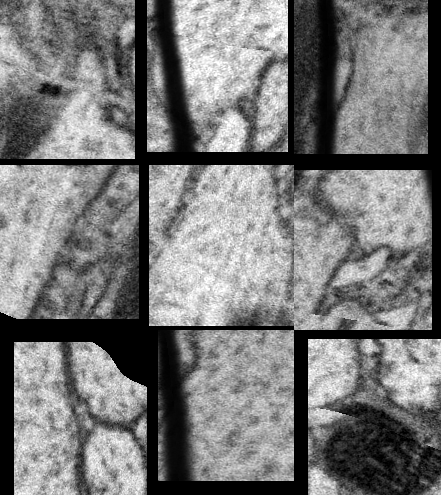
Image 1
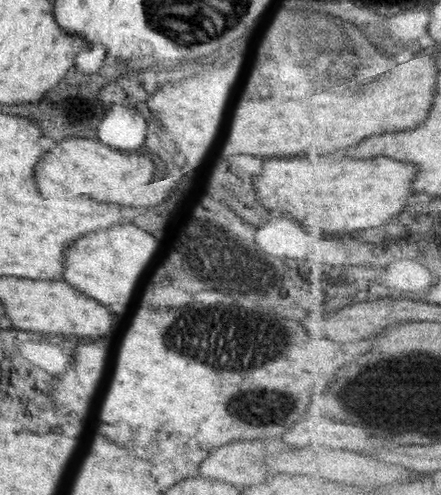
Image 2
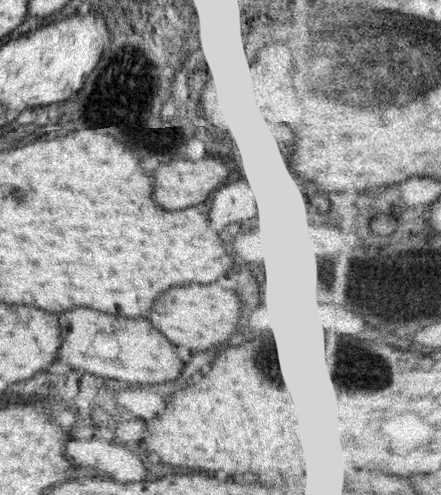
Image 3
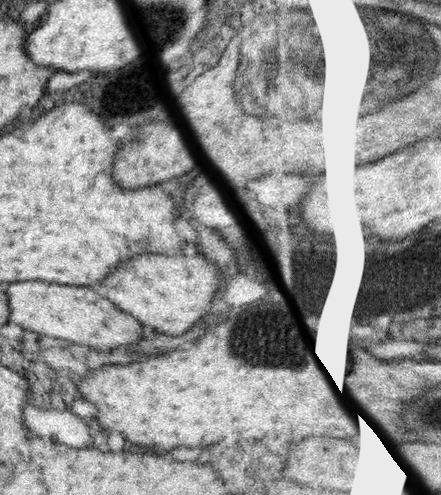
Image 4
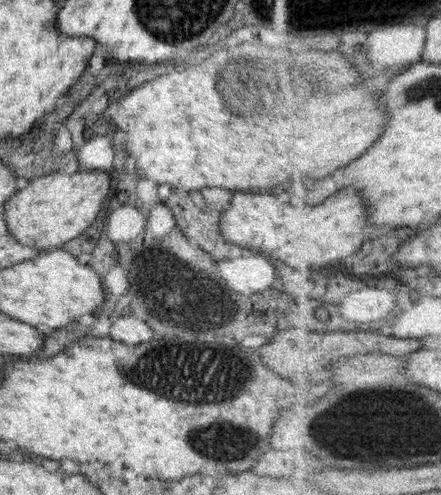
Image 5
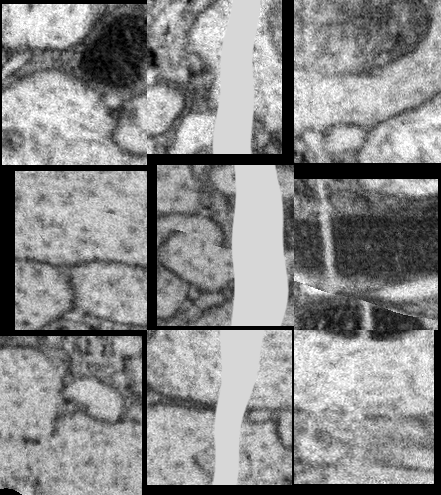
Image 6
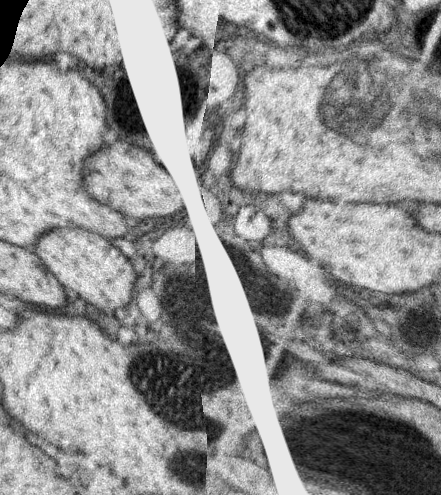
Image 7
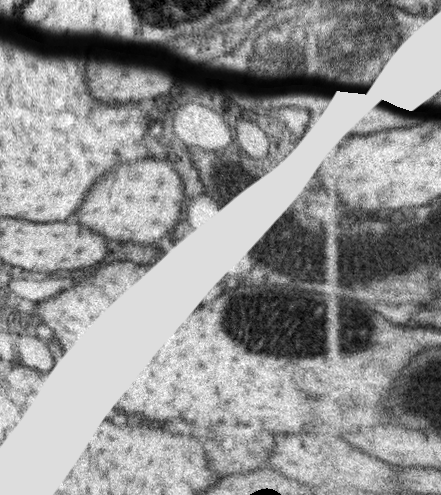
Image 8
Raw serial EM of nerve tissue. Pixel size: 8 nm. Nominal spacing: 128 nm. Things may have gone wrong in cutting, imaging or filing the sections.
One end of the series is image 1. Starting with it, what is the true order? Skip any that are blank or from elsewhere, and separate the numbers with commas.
1, 3, 6, 4, 8, 7, 2, 5

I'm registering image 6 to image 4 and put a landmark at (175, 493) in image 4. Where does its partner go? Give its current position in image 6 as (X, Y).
(198, 450)

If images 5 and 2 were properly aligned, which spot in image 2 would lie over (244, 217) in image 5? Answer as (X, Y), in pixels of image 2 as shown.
(256, 183)

